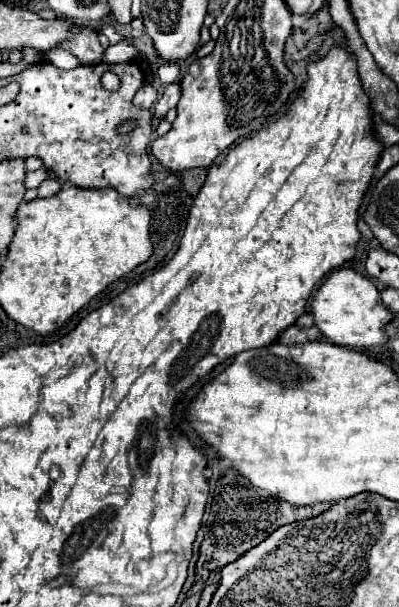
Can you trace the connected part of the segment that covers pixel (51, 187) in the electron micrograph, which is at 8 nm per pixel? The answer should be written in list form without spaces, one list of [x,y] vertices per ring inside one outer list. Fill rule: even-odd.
[[[47,178],[47,180],[43,180],[41,182],[41,186],[39,186],[39,196],[41,198],[49,198],[49,196],[53,196],[53,194],[57,194],[61,190],[61,184],[55,180],[55,178]]]

